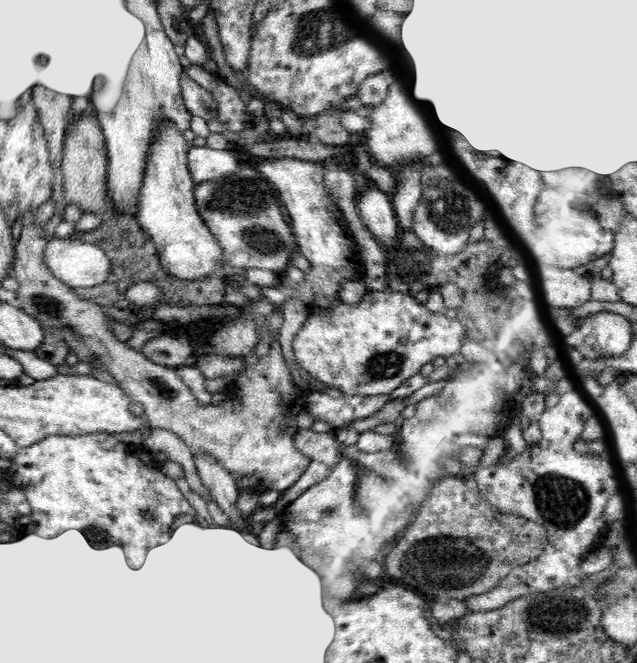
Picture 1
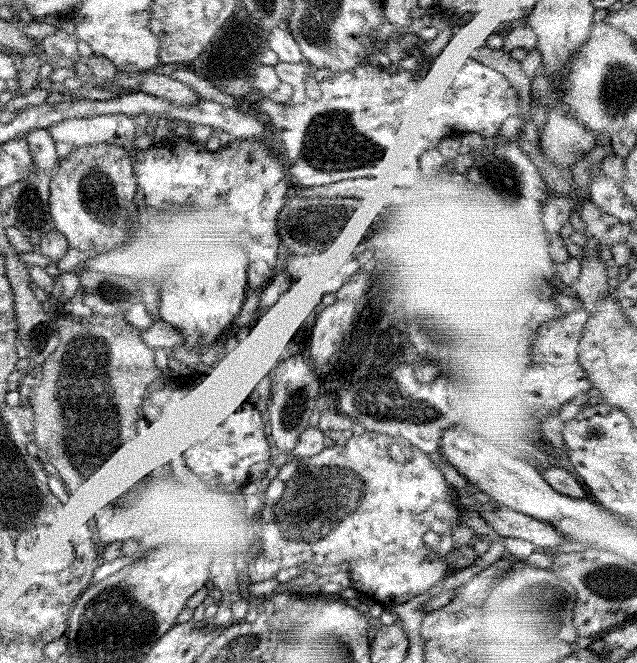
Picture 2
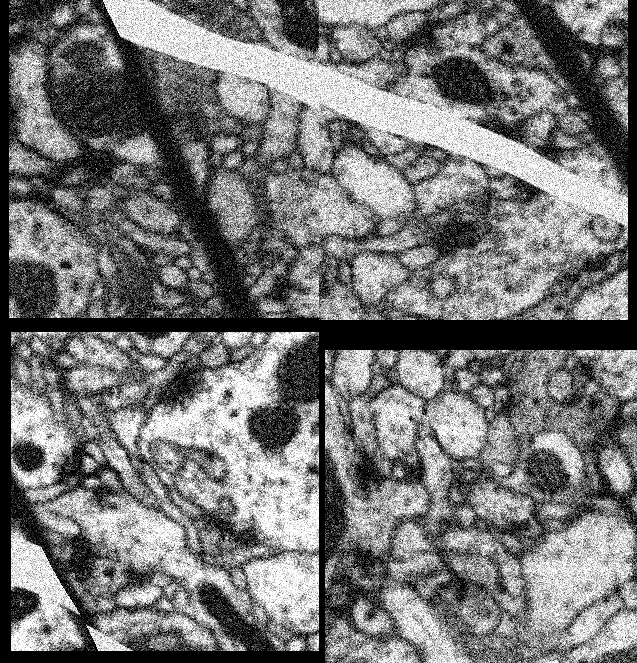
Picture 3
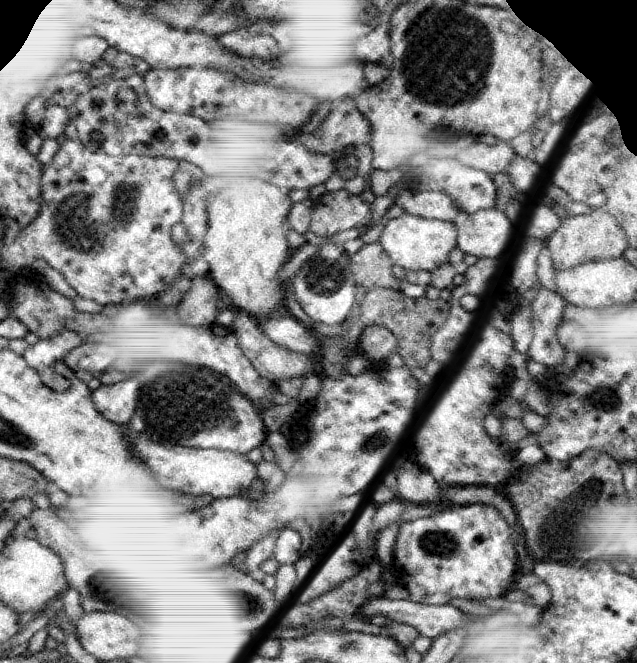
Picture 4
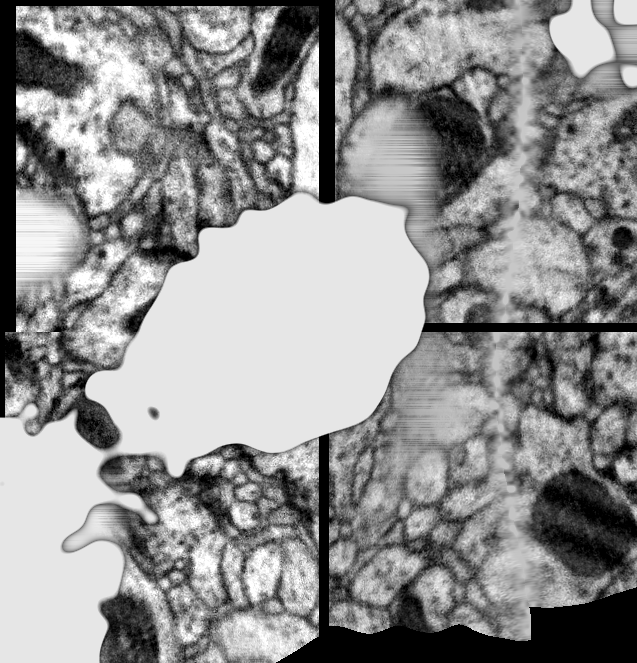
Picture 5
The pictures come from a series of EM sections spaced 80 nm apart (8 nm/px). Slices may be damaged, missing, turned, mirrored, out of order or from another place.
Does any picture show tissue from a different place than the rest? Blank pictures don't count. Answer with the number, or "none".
2

